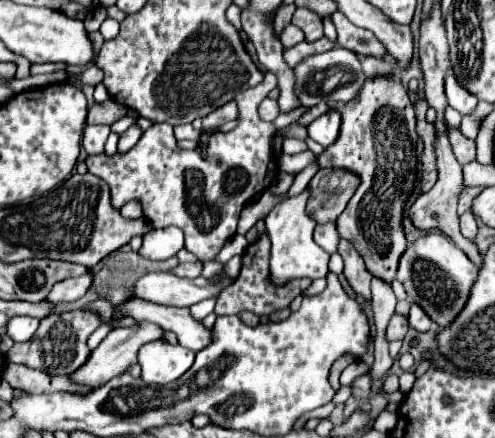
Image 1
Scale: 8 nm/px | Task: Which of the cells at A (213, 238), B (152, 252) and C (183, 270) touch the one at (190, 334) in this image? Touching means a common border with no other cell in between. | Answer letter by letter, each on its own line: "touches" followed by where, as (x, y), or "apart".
A: apart
B: apart
C: apart

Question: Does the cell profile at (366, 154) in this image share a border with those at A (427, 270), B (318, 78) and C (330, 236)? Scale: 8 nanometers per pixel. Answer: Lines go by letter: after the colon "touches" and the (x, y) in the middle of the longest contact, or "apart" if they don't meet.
A: touches (399, 261)
B: touches (352, 98)
C: touches (337, 230)

